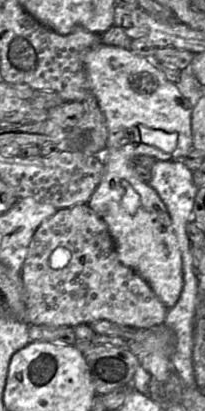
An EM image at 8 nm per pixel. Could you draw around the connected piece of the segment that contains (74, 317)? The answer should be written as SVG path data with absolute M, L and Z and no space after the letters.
M88 204L59 209L41 223L29 244L21 270L21 281L28 325L75 327L82 323L108 320L119 325L150 329L163 324L168 310L147 281L121 263L107 225Z

